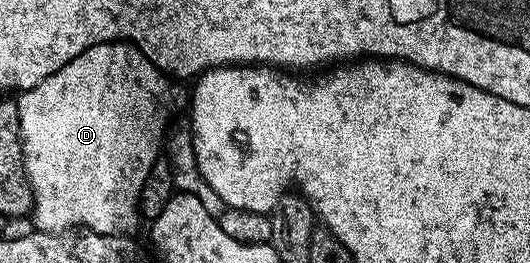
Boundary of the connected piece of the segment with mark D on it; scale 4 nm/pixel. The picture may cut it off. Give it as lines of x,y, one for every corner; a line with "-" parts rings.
126,41
118,43
98,43
85,53
73,57
57,73
45,77
36,87
22,92
18,96
19,104
19,136
23,142
23,164
25,173
31,182
31,192
35,194
35,206
33,208
33,224
36,231
48,231
49,233
67,233
72,229
82,229
84,231
95,231
98,235
125,235
130,236
131,230
138,223
141,223
139,211
139,198
142,187
152,175
152,167
155,166
156,159
160,158
161,148
165,143
165,132
167,118
171,115
171,83
172,80
158,71
156,67
139,52
136,47

